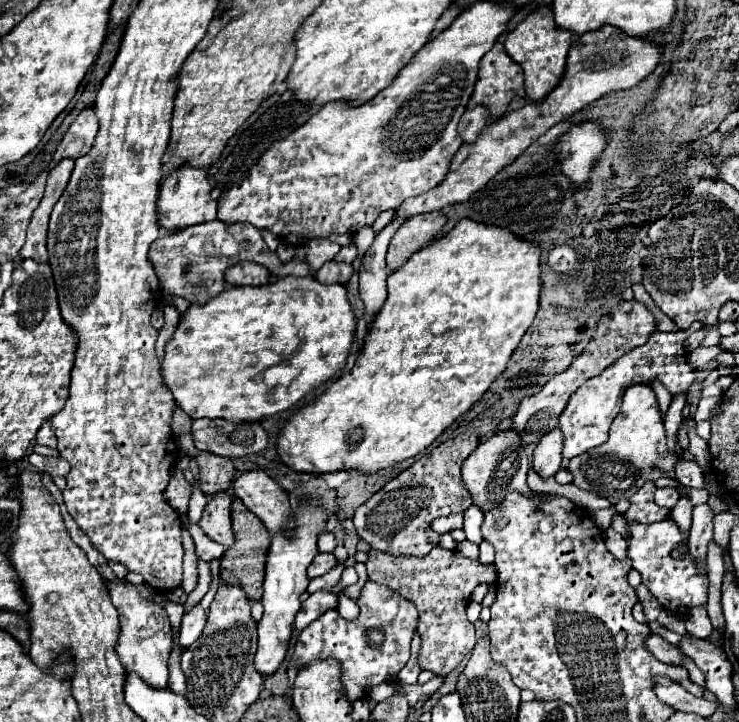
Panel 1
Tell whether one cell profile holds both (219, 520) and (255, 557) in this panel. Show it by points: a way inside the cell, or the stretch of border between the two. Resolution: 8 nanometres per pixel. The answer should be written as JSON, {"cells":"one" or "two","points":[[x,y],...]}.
{"cells":"two","points":[[226,548],[229,548],[234,543],[234,533],[232,530],[232,521],[230,516],[232,500],[234,499],[234,497]]}

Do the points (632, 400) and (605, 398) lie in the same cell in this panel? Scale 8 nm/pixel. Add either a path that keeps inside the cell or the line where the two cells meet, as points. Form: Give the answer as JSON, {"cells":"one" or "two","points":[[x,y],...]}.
{"cells":"two","points":[[566,462],[607,441],[611,425],[619,414],[625,389],[628,389],[631,385],[651,386]]}

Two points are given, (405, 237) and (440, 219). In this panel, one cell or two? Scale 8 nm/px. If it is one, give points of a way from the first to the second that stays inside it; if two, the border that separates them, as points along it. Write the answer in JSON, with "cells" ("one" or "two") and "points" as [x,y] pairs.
{"cells":"one","points":[[423,229]]}

